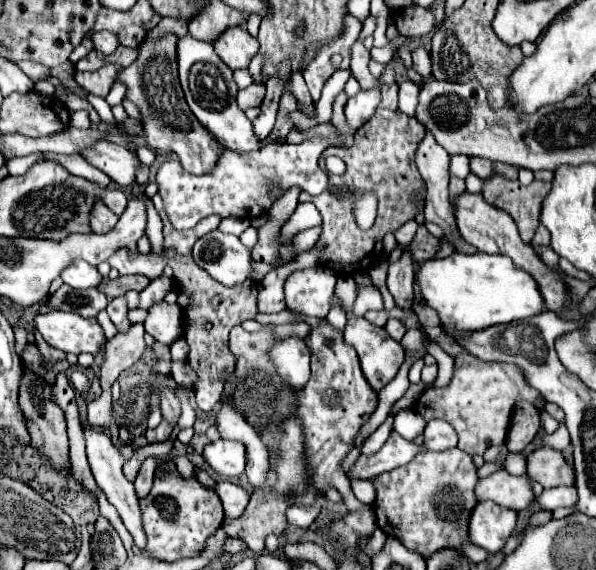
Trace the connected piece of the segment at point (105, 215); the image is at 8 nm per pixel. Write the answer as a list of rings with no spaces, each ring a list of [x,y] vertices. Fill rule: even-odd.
[[[97,203],[91,213],[91,229],[93,229],[93,233],[101,233],[101,235],[109,233],[115,227],[117,219],[119,217],[113,211],[109,211],[103,203]]]

